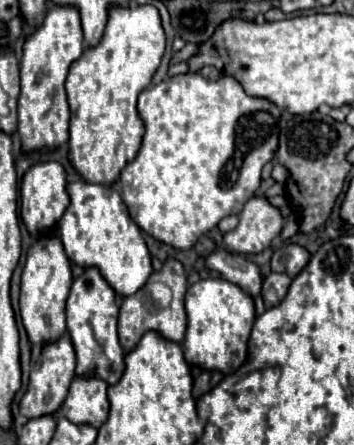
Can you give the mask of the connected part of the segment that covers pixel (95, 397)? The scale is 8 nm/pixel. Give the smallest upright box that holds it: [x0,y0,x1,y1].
[61,378,109,428]

